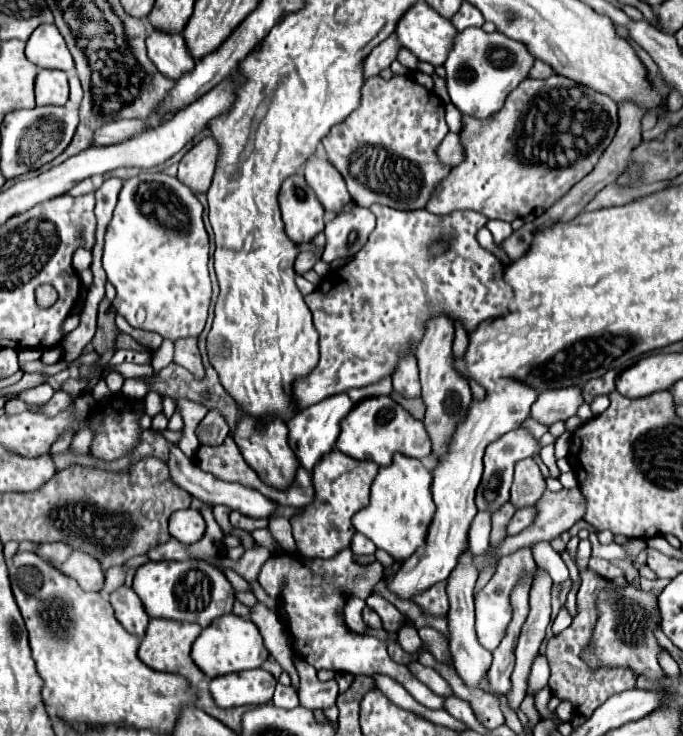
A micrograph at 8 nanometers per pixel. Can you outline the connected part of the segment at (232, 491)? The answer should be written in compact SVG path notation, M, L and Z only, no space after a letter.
M177 445L171 447L171 455L169 455L169 461L167 461L167 467L169 467L169 477L171 477L171 481L173 481L177 487L181 487L183 491L187 491L189 495L193 495L193 497L197 497L199 501L203 501L203 503L227 505L229 509L241 511L243 515L249 515L249 517L269 517L271 511L275 511L275 507L277 507L275 501L267 499L267 497L261 495L257 489L243 487L243 485L239 485L239 483L225 483L225 481L213 479L213 475L201 471L201 469L197 467L197 463L193 463L193 459L185 457Z

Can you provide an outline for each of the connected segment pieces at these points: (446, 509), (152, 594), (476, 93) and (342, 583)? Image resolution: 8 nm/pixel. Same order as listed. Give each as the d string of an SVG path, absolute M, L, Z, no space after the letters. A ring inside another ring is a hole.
M497 379L493 391L487 391L483 401L473 399L465 419L455 427L447 451L439 457L437 465L431 471L431 493L437 509L425 537L425 547L421 547L417 555L405 559L399 573L389 579L389 589L401 599L411 599L415 593L421 593L449 577L449 573L457 565L457 557L467 549L467 533L473 517L477 515L475 491L483 473L485 447L491 441L497 441L507 431L517 429L529 417L531 405L537 401L537 395L539 391L525 387L525 383L517 383L517 379Z
M201 559L183 561L149 561L141 565L133 579L133 589L141 597L149 617L163 617L173 621L189 621L201 627L211 625L213 619L231 613L235 591L223 571Z
M469 27L455 37L455 47L443 65L447 69L449 97L461 115L487 119L503 107L505 97L527 77L533 63L535 57L523 43L499 31L485 33L479 27Z
M343 549L333 559L311 559L303 561L295 553L277 553L273 555L259 573L259 585L265 589L267 595L275 597L279 605L287 611L287 627L293 635L293 649L317 671L331 669L343 671L353 675L373 675L385 673L399 681L415 701L429 709L445 709L445 699L435 695L427 685L423 685L405 665L395 663L387 655L387 641L375 639L371 635L359 635L347 629L343 623L341 609L345 605L345 595L357 595L367 599L371 595L373 585L383 579L383 565L375 561L373 565L359 567L353 561L351 549ZM329 573L329 575L325 575ZM327 587L327 591L325 591Z

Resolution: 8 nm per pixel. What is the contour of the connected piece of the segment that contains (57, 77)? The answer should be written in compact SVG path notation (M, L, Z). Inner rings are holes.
M41 69L35 79L37 105L65 105L69 99L67 73L55 69Z

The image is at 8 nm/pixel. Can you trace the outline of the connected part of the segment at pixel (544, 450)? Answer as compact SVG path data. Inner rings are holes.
M549 444L541 448L540 457L544 464L548 467L550 475L553 478L558 478L561 474L554 455L554 444Z

